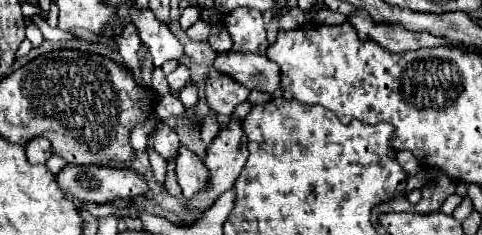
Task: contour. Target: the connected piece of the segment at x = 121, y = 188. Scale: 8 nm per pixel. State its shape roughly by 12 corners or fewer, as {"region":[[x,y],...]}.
{"region":[[67,165],[57,183],[73,199],[111,203],[149,191],[143,175]]}

